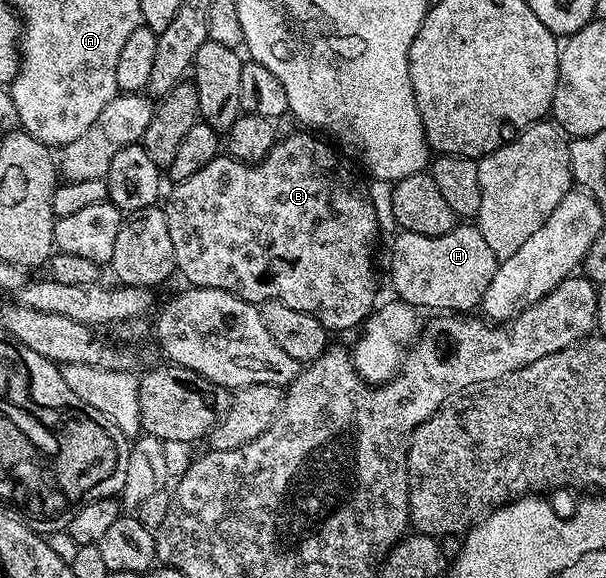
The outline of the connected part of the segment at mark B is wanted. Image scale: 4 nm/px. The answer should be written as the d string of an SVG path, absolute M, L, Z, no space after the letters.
M297 130L291 136L277 139L270 154L266 154L266 158L262 158L257 164L244 164L240 160L234 159L233 156L221 154L210 162L206 162L206 166L202 166L202 170L198 170L198 174L179 181L173 187L176 189L168 196L168 204L163 205L166 222L170 226L170 242L174 242L174 258L179 275L184 275L188 279L189 285L198 288L226 290L257 306L263 304L265 300L281 300L286 302L286 306L294 306L294 310L302 310L306 314L318 318L318 322L322 322L322 326L333 333L340 332L343 328L354 326L356 328L362 325L377 303L376 264L372 261L372 255L376 252L376 236L379 237L381 231L378 226L378 218L374 214L374 202L370 198L365 181L360 181L347 168L349 165L341 159L337 149L331 143L328 145L323 142L328 143L311 131Z

